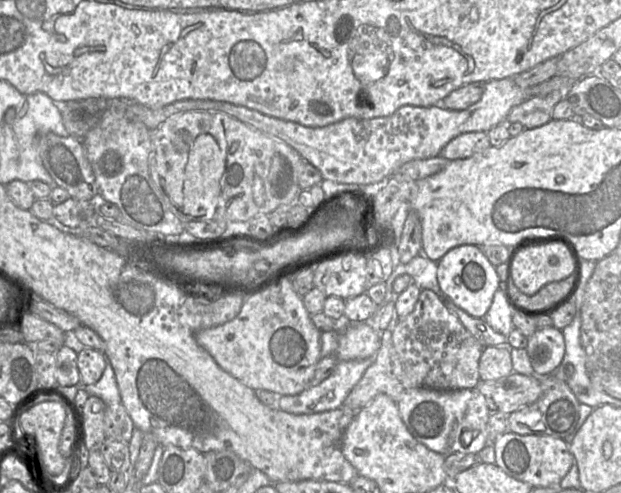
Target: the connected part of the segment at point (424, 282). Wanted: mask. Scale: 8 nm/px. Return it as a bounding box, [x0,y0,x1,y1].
[385,255,445,300]

